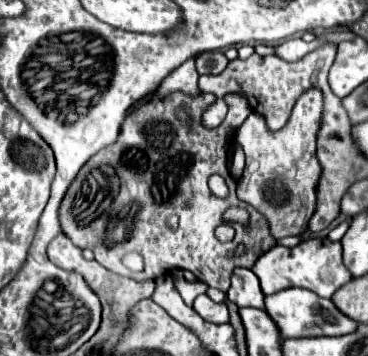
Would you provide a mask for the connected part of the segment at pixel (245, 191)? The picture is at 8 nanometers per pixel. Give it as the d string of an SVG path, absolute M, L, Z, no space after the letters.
M308 90L296 102L292 118L282 130L270 132L264 118L252 112L236 132L236 142L246 152L246 168L238 180L236 196L254 206L268 220L270 234L276 240L300 234L316 210L316 180L320 174L320 164L316 160L316 132L320 116L322 92Z

